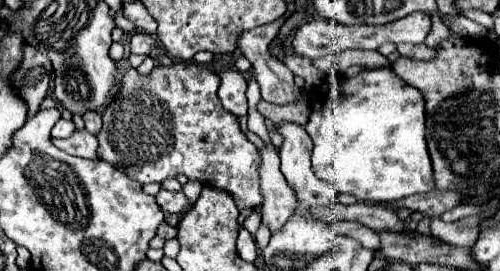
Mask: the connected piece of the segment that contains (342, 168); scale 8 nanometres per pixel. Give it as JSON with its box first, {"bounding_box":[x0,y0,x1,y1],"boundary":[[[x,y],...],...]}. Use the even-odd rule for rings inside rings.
{"bounding_box":[304,68,434,202],"boundary":[[[392,68],[360,70],[354,78],[342,80],[340,88],[336,88],[336,90],[330,90],[330,84],[328,84],[326,98],[312,102],[312,114],[310,114],[310,120],[308,120],[308,124],[304,128],[310,134],[310,138],[314,140],[314,150],[312,150],[312,170],[314,170],[314,174],[320,180],[332,184],[338,192],[352,194],[358,202],[392,202],[392,200],[400,200],[400,198],[406,198],[406,196],[412,196],[412,194],[422,194],[422,192],[434,190],[432,162],[430,162],[430,154],[428,154],[428,146],[426,146],[426,110],[424,110],[424,96],[420,94],[420,90],[416,90],[414,86],[408,86],[402,78],[398,78]]]}

